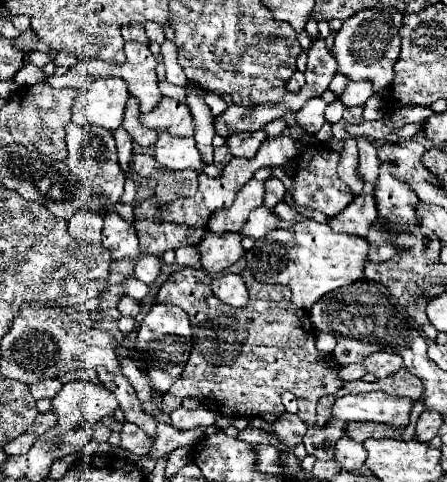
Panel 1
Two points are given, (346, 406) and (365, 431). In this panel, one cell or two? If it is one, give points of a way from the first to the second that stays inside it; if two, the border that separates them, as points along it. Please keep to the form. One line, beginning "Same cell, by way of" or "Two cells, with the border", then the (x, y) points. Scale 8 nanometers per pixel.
Two cells, with the border (348, 422), (373, 422), (386, 425), (386, 428), (389, 428), (390, 430), (404, 429)

